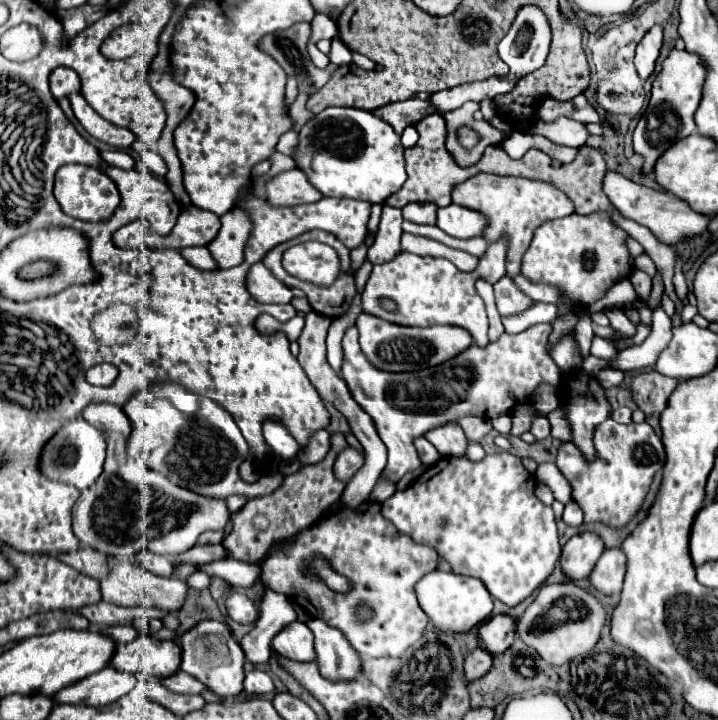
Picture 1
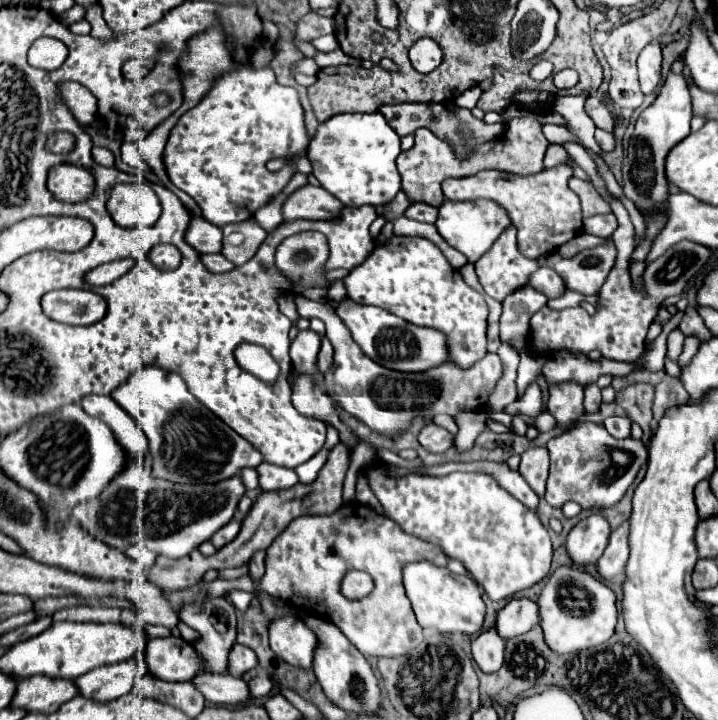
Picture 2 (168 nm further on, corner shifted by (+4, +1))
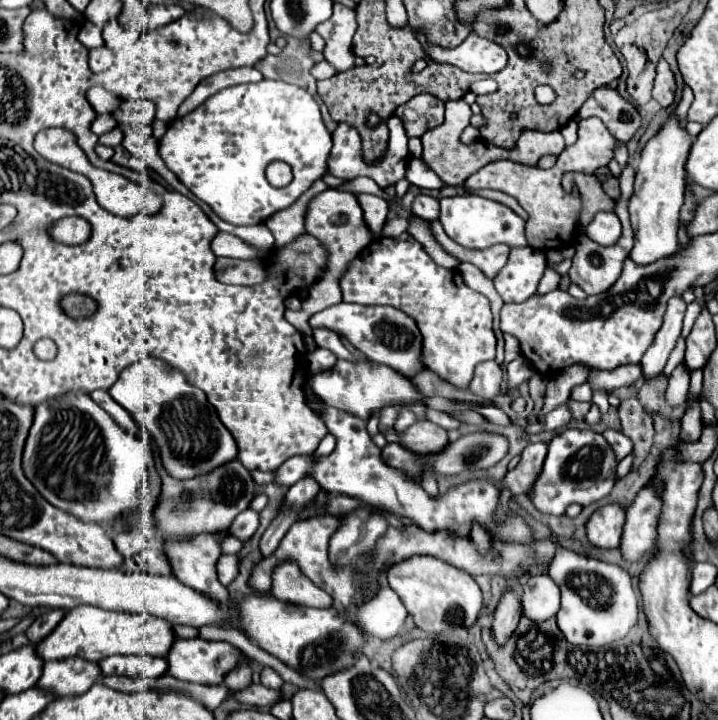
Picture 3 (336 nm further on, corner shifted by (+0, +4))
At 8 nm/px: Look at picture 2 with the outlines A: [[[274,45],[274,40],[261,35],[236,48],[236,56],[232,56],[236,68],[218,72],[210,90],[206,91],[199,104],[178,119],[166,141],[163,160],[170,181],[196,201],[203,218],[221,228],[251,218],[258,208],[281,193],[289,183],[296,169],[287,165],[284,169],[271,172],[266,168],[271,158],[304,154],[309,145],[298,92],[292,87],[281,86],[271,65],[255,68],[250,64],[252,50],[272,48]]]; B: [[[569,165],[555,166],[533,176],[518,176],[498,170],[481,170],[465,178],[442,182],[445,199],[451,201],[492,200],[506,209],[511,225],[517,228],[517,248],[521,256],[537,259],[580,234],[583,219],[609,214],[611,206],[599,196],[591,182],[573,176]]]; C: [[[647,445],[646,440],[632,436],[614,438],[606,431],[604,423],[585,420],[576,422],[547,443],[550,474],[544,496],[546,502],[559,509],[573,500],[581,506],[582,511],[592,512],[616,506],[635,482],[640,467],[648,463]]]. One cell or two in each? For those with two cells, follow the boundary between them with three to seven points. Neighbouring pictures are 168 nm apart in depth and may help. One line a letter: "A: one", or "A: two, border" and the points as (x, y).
A: one
B: two, border (572, 175), (567, 180), (567, 184), (579, 200), (580, 212), (583, 218)
C: one

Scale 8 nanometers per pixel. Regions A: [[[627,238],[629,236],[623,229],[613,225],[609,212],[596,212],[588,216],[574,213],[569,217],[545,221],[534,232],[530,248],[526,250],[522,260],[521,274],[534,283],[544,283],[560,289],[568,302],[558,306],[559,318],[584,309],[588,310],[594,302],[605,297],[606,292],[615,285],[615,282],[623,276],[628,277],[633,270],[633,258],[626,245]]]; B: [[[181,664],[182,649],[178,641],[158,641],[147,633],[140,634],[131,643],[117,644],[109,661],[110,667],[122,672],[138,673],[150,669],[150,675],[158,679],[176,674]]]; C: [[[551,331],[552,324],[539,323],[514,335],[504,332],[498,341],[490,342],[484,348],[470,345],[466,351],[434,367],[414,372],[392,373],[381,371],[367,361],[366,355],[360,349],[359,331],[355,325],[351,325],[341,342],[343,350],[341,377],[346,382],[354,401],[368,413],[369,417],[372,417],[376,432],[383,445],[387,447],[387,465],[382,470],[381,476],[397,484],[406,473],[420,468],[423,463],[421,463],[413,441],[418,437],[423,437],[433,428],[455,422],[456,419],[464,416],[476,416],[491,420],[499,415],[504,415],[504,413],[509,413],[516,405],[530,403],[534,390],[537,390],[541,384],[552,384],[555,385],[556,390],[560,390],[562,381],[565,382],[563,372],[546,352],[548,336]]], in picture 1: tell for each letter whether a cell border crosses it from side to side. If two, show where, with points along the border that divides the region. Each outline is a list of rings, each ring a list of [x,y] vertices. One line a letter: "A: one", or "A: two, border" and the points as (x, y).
A: one
B: one
C: one

